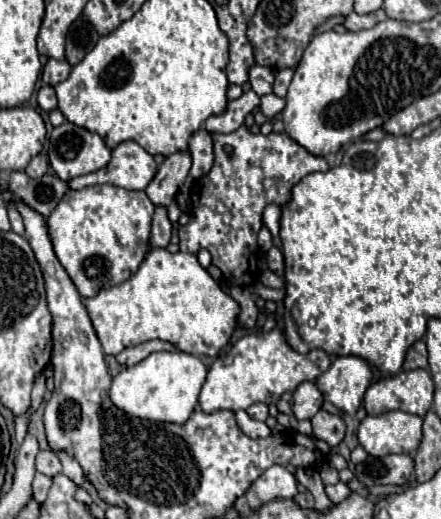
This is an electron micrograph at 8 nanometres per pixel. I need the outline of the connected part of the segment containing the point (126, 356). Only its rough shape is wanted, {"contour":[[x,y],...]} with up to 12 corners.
{"contour":[[150,340],[124,348],[116,356],[122,366],[136,366],[158,350],[174,350],[168,342]]}

